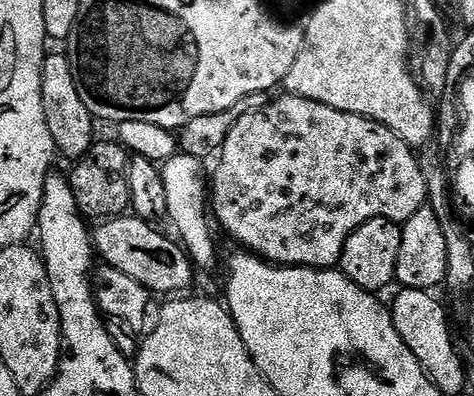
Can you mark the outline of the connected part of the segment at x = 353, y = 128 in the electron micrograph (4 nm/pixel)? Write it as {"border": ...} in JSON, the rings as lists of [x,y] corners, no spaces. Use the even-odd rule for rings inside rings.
{"border":[[[282,93],[279,99],[271,98],[264,105],[264,109],[256,109],[252,113],[240,117],[240,121],[236,121],[236,125],[232,125],[232,133],[228,133],[228,141],[224,141],[216,162],[218,162],[218,168],[214,171],[214,177],[212,173],[212,215],[217,226],[222,226],[242,246],[239,248],[245,249],[249,254],[257,255],[260,259],[265,259],[271,265],[280,267],[337,268],[342,261],[344,241],[348,241],[348,237],[352,237],[352,233],[356,233],[356,229],[360,229],[360,225],[364,225],[364,221],[387,219],[401,225],[410,220],[412,213],[416,213],[428,203],[426,182],[419,156],[416,154],[415,148],[400,141],[400,137],[396,137],[396,133],[392,133],[392,129],[371,119],[360,117],[356,113],[344,113],[340,109],[332,109],[328,105],[317,103],[308,97],[289,93]]]}

